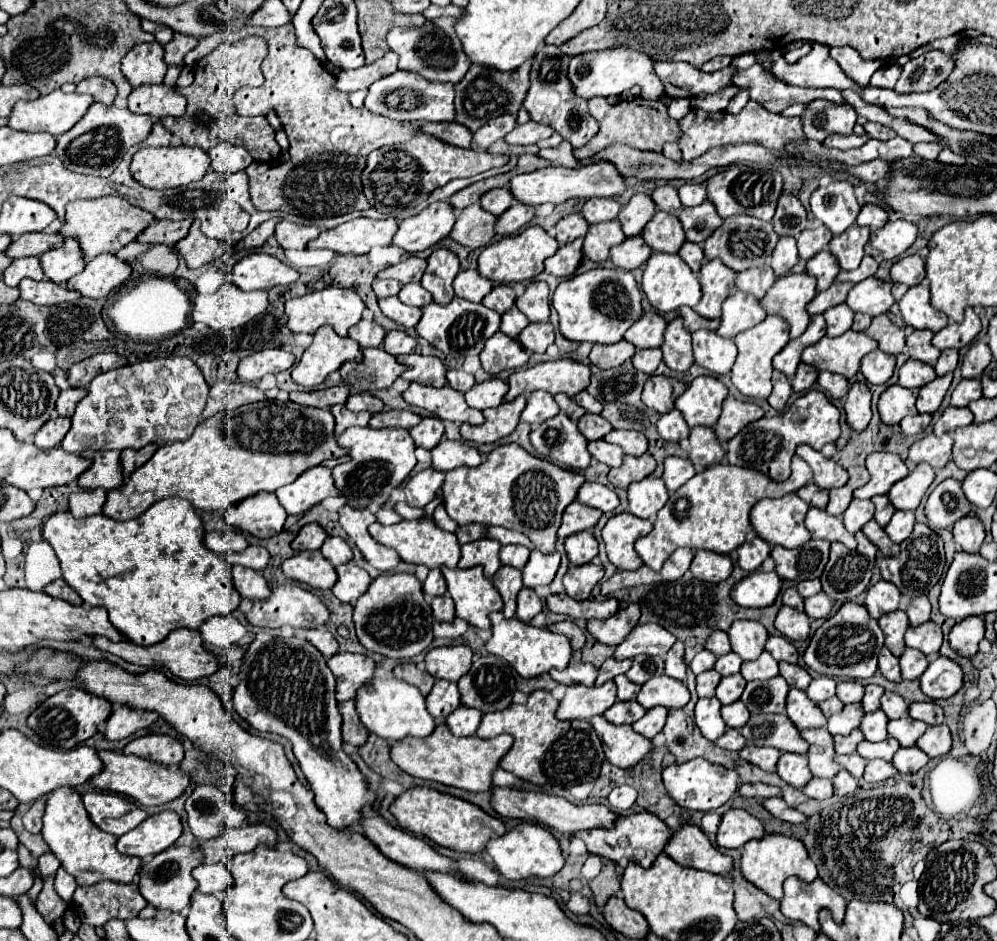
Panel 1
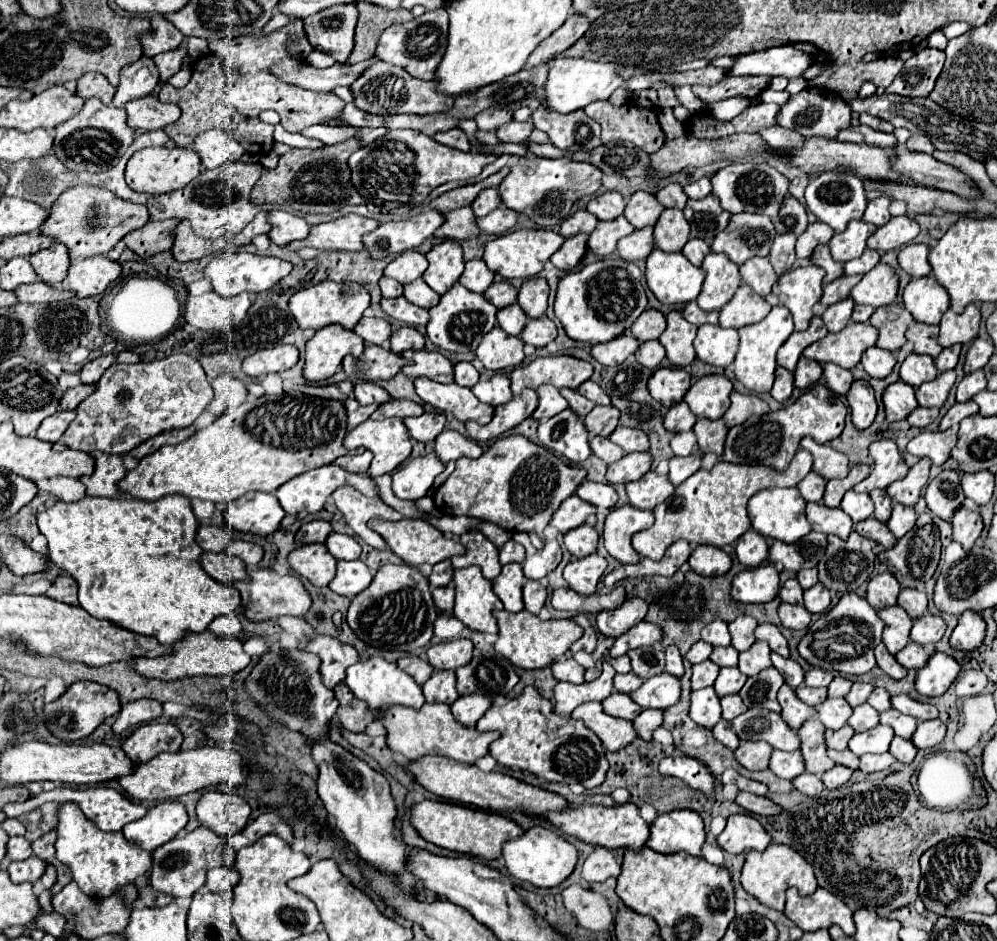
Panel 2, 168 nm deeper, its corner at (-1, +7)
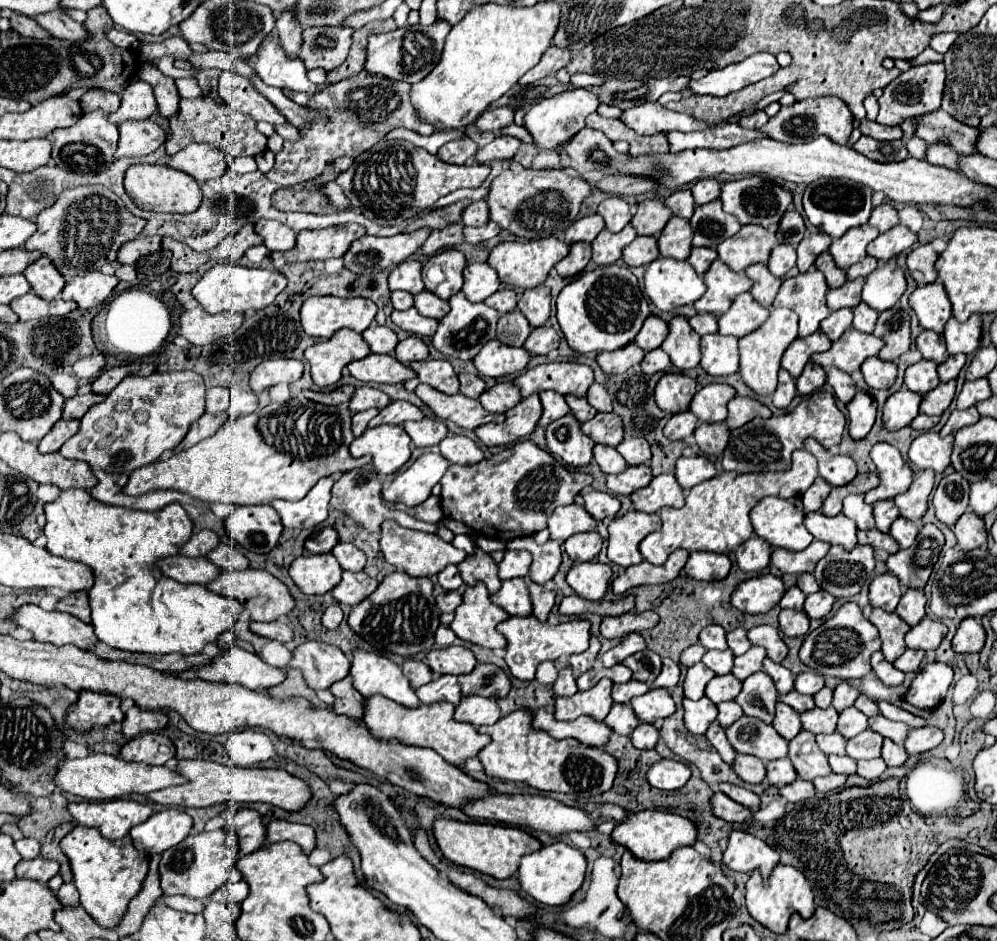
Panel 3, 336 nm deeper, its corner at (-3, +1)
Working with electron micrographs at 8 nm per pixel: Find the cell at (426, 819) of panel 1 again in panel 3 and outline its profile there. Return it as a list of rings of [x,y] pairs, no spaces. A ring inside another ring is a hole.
[[[439,818],[433,824],[435,840],[447,860],[457,866],[465,866],[469,870],[477,870],[481,874],[493,876],[497,880],[511,878],[521,862],[521,856],[529,852],[541,850],[541,842],[529,836],[521,828],[499,826],[499,824],[477,824],[477,822],[457,822],[449,818]]]

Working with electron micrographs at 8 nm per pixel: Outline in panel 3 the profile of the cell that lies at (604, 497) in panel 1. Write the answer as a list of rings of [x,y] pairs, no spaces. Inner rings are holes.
[[[587,490],[583,492],[585,498],[585,510],[595,518],[595,520],[603,520],[603,518],[613,518],[621,504],[617,500],[617,496],[609,494],[609,492],[597,492],[597,490]]]

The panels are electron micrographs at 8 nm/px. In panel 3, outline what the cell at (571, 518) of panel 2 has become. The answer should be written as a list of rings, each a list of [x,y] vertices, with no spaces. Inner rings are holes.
[[[577,504],[557,506],[549,518],[551,538],[559,542],[565,542],[569,536],[577,532],[591,532],[595,528],[597,528],[597,520],[593,520],[593,516],[589,516],[589,512]]]

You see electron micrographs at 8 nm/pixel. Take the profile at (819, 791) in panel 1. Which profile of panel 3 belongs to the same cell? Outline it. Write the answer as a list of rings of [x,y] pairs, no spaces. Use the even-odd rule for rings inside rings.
[[[795,780],[783,788],[779,788],[779,796],[783,796],[785,800],[789,802],[801,802],[801,800],[807,800],[815,794],[815,786],[811,782],[805,782],[805,780]]]

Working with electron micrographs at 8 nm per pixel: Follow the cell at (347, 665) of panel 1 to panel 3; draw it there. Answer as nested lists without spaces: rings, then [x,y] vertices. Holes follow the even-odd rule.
[[[303,642],[293,650],[289,668],[299,668],[311,688],[329,688],[349,674],[349,658],[335,646]]]

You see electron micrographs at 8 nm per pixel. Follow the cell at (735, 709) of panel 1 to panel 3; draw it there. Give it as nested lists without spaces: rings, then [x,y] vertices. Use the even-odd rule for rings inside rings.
[[[721,702],[717,706],[717,722],[723,728],[729,728],[729,724],[739,720],[741,714],[743,714],[743,710],[741,710],[741,706],[737,702]]]

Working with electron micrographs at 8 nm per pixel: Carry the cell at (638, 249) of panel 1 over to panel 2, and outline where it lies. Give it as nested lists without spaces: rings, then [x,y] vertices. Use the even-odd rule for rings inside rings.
[[[641,228],[641,230],[635,230],[633,234],[629,234],[617,242],[617,254],[623,260],[637,262],[637,260],[647,258],[651,254],[653,246],[655,246],[653,228]]]

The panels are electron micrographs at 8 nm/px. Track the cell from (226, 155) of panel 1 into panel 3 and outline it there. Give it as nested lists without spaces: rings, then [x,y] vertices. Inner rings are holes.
[[[191,144],[169,158],[167,166],[173,170],[185,172],[203,184],[211,178],[219,178],[227,170],[225,154],[219,148],[211,148],[209,144]]]

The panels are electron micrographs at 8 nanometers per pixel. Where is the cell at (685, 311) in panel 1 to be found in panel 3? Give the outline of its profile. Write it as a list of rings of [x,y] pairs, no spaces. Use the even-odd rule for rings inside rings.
[[[695,314],[693,318],[689,318],[689,324],[693,326],[693,330],[699,336],[717,332],[717,316],[713,316],[713,314]]]

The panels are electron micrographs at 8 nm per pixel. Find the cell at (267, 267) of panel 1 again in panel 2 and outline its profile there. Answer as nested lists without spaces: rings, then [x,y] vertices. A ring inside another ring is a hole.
[[[223,252],[215,256],[207,268],[205,276],[213,282],[213,290],[221,296],[235,296],[239,292],[263,292],[273,288],[281,278],[285,278],[293,270],[293,264],[281,258],[273,256],[261,256],[261,254],[249,254],[249,252]]]

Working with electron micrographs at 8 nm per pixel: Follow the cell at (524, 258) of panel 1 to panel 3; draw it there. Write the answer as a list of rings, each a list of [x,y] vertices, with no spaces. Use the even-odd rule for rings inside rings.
[[[541,238],[541,240],[529,240],[529,242],[503,242],[491,250],[487,264],[499,274],[499,280],[503,280],[505,284],[517,286],[517,288],[535,288],[545,282],[549,270],[565,254],[569,254],[569,246],[557,238]]]

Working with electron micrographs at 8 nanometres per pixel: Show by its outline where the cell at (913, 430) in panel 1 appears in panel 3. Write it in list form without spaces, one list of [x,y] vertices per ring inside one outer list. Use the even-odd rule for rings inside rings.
[[[919,414],[913,422],[911,422],[911,426],[915,428],[915,430],[921,430],[921,432],[927,432],[927,430],[931,430],[935,424],[939,422],[939,416],[927,416],[927,414]]]

